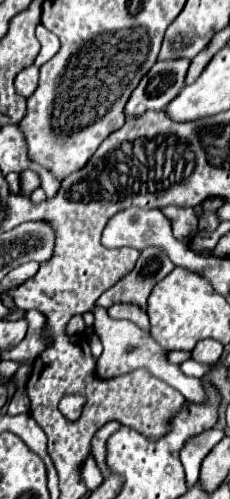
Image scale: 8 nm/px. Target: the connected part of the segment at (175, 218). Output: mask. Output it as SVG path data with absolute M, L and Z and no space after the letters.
M167 206L161 210L173 224L173 234L175 238L189 242L191 236L197 232L197 216L193 208L177 208L177 206Z

